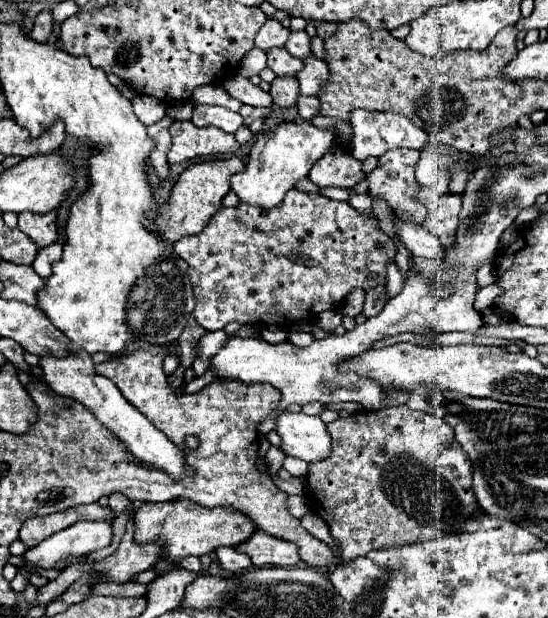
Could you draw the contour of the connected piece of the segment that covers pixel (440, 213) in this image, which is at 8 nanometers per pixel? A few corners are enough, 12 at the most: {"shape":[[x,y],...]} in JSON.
{"shape":[[428,187],[418,199],[428,205],[424,221],[444,247],[454,245],[462,199],[442,195],[434,201]]}

